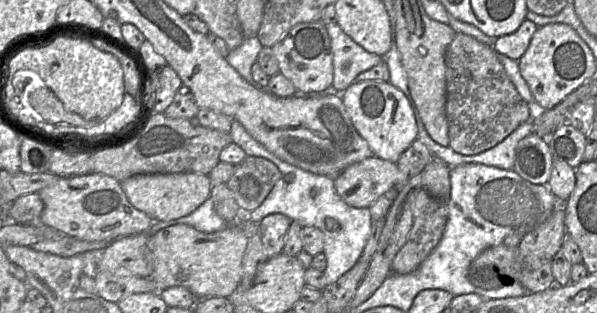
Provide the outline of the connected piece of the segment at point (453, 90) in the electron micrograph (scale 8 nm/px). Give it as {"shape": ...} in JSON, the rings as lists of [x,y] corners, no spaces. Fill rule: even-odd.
{"shape":[[[455,33],[445,52],[446,117],[449,146],[458,154],[478,155],[502,142],[535,114],[518,93],[492,46]]]}

